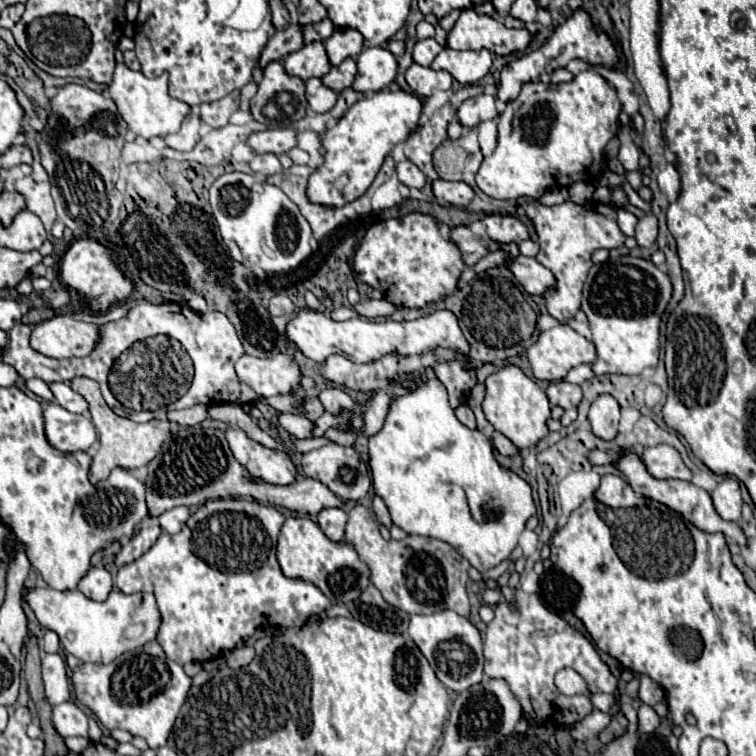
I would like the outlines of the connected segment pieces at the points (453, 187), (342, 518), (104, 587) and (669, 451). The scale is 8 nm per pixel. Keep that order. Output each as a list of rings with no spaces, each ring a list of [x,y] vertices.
[[[444,179],[432,181],[432,193],[438,203],[450,203],[454,207],[466,207],[468,201],[474,197],[472,187],[468,187],[466,183],[458,183],[458,181],[452,183]]]
[[[326,507],[316,515],[316,521],[320,529],[332,539],[332,541],[342,541],[344,539],[344,525],[348,521],[348,515],[340,507]]]
[[[90,567],[78,581],[78,589],[94,601],[104,601],[104,597],[112,591],[112,583],[112,575],[104,567]]]
[[[656,445],[642,451],[646,469],[660,479],[692,479],[692,471],[684,465],[680,453],[670,445]]]

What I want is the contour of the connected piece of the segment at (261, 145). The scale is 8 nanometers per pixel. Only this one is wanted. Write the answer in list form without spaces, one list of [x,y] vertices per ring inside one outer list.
[[[266,129],[252,133],[246,139],[246,145],[254,149],[254,153],[286,153],[296,145],[296,131],[294,129]]]

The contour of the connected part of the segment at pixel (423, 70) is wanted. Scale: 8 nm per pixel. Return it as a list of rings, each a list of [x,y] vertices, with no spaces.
[[[412,63],[406,71],[406,81],[414,93],[420,97],[432,95],[436,89],[450,89],[452,87],[452,75],[448,71],[434,71],[432,67],[422,67],[418,63]]]

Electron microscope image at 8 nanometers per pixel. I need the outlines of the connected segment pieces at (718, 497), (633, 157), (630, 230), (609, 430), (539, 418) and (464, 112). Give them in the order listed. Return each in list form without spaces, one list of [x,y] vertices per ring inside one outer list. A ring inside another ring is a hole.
[[[724,479],[718,483],[718,487],[712,491],[712,501],[718,511],[718,515],[726,521],[738,521],[740,519],[740,507],[742,507],[742,495],[740,495],[740,483],[734,479]]]
[[[622,127],[620,133],[618,133],[618,139],[620,139],[620,143],[622,143],[622,145],[620,145],[618,159],[620,159],[620,163],[624,165],[624,169],[626,169],[626,171],[638,169],[638,157],[640,157],[640,153],[638,153],[636,145],[632,143],[630,127]]]
[[[618,207],[618,225],[620,225],[620,229],[624,231],[626,237],[634,237],[636,223],[638,223],[638,217],[636,215],[632,215],[624,207]]]
[[[608,393],[598,395],[590,405],[588,419],[592,423],[594,435],[602,439],[614,439],[618,433],[618,419],[620,419],[618,401]]]
[[[508,365],[492,375],[486,377],[484,381],[484,401],[482,401],[482,411],[486,419],[492,423],[496,431],[506,435],[518,449],[530,449],[534,447],[544,435],[548,435],[546,419],[550,417],[550,403],[544,393],[530,377],[526,377],[520,367]]]
[[[484,93],[466,99],[458,109],[458,121],[462,123],[462,127],[476,127],[482,121],[498,117],[494,101],[496,99],[492,95],[484,95]]]

